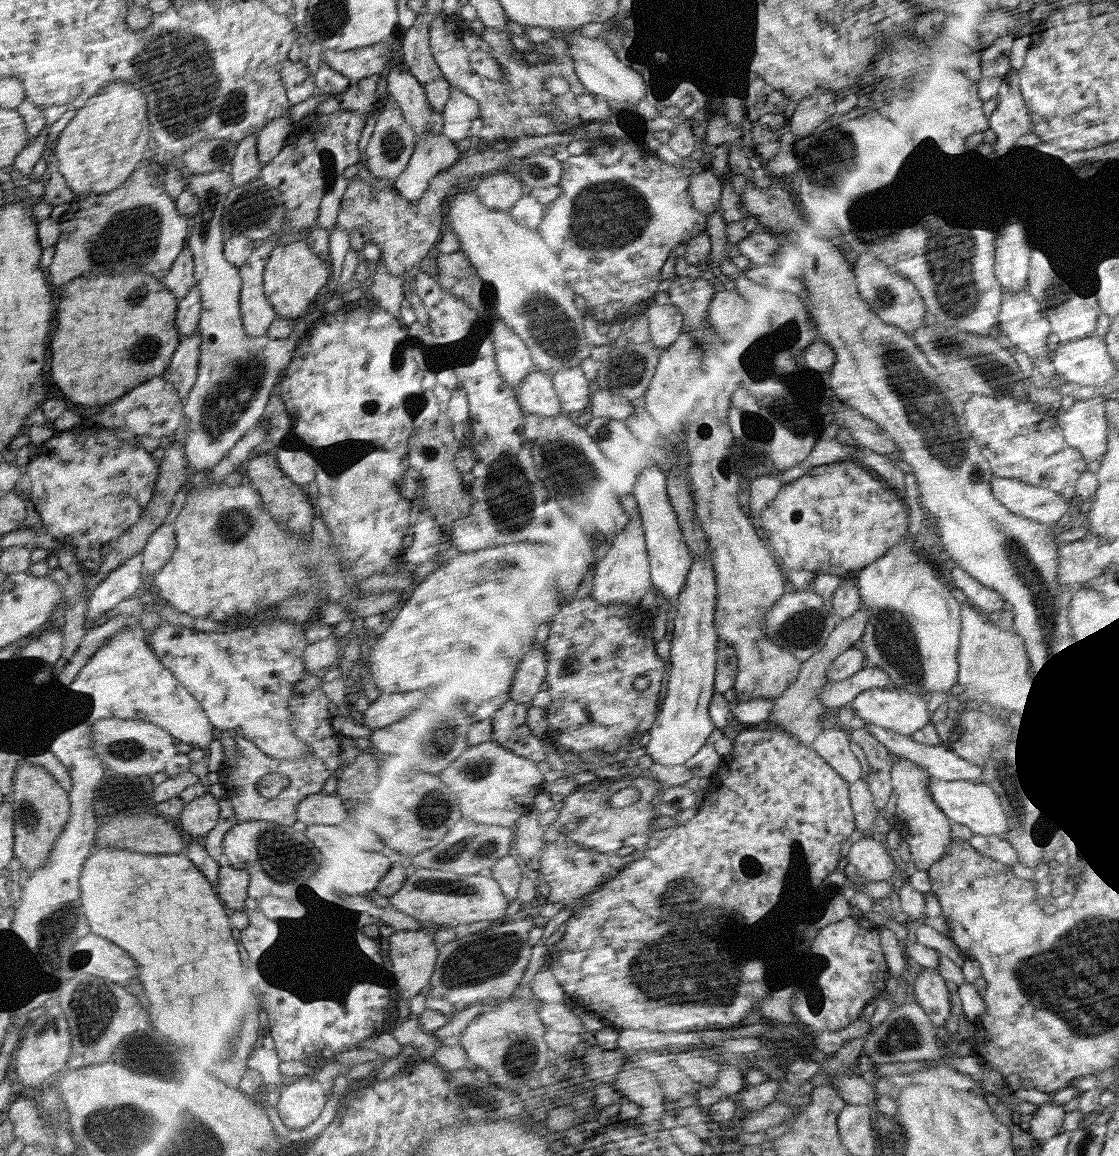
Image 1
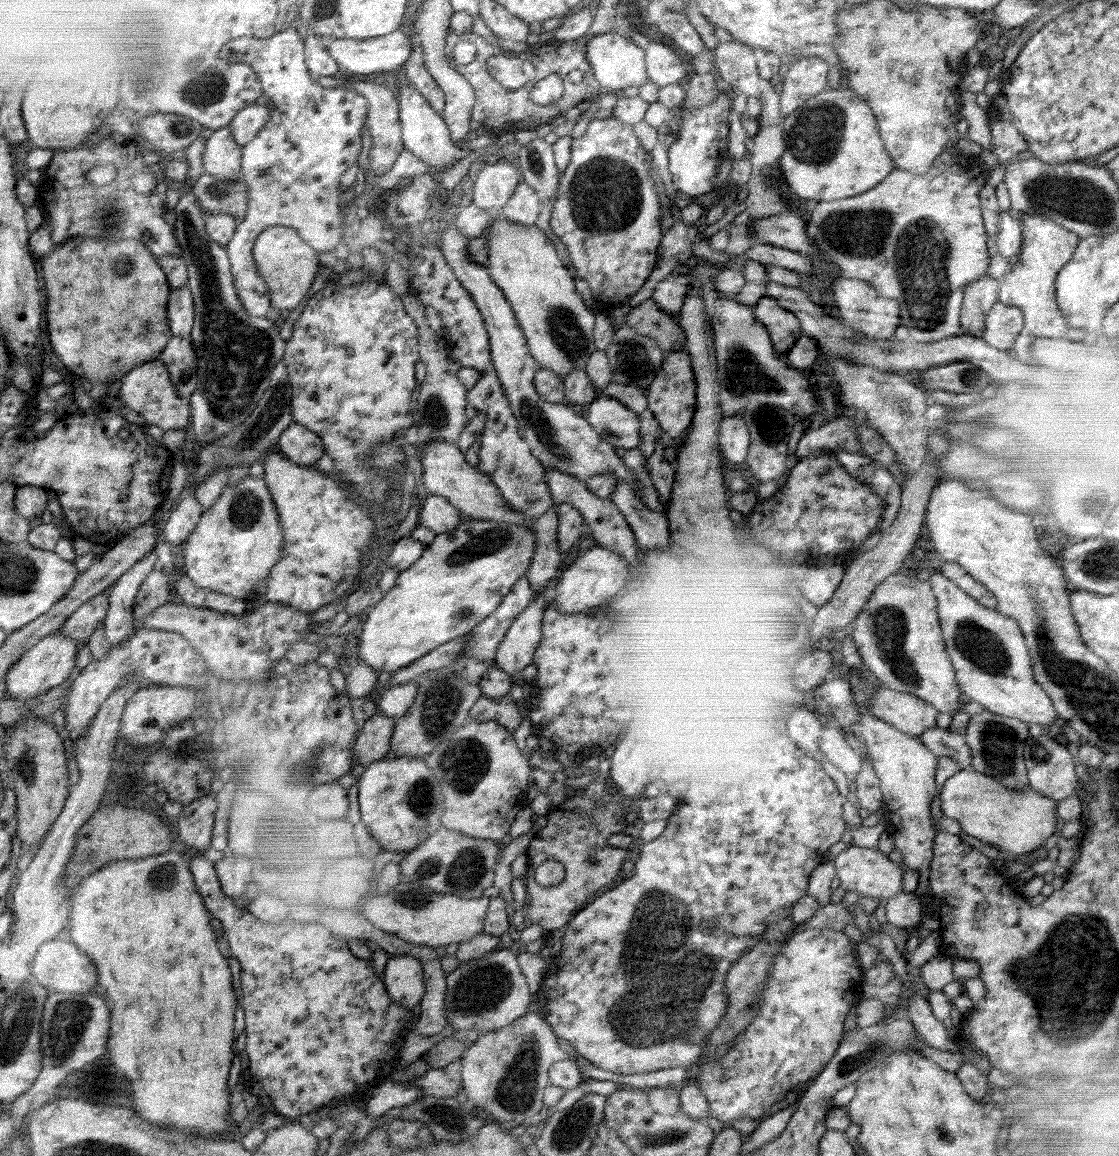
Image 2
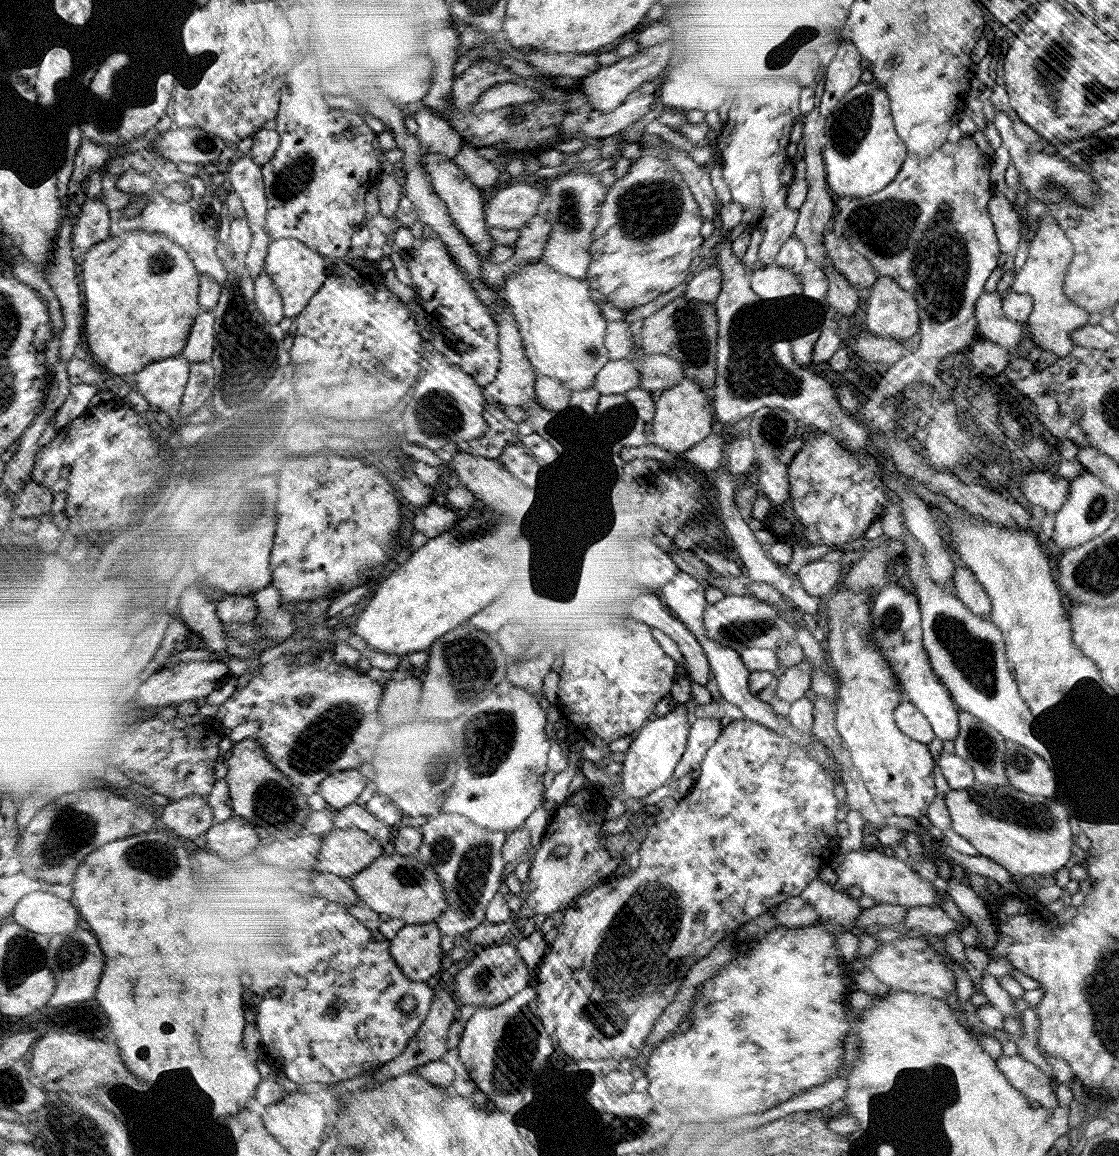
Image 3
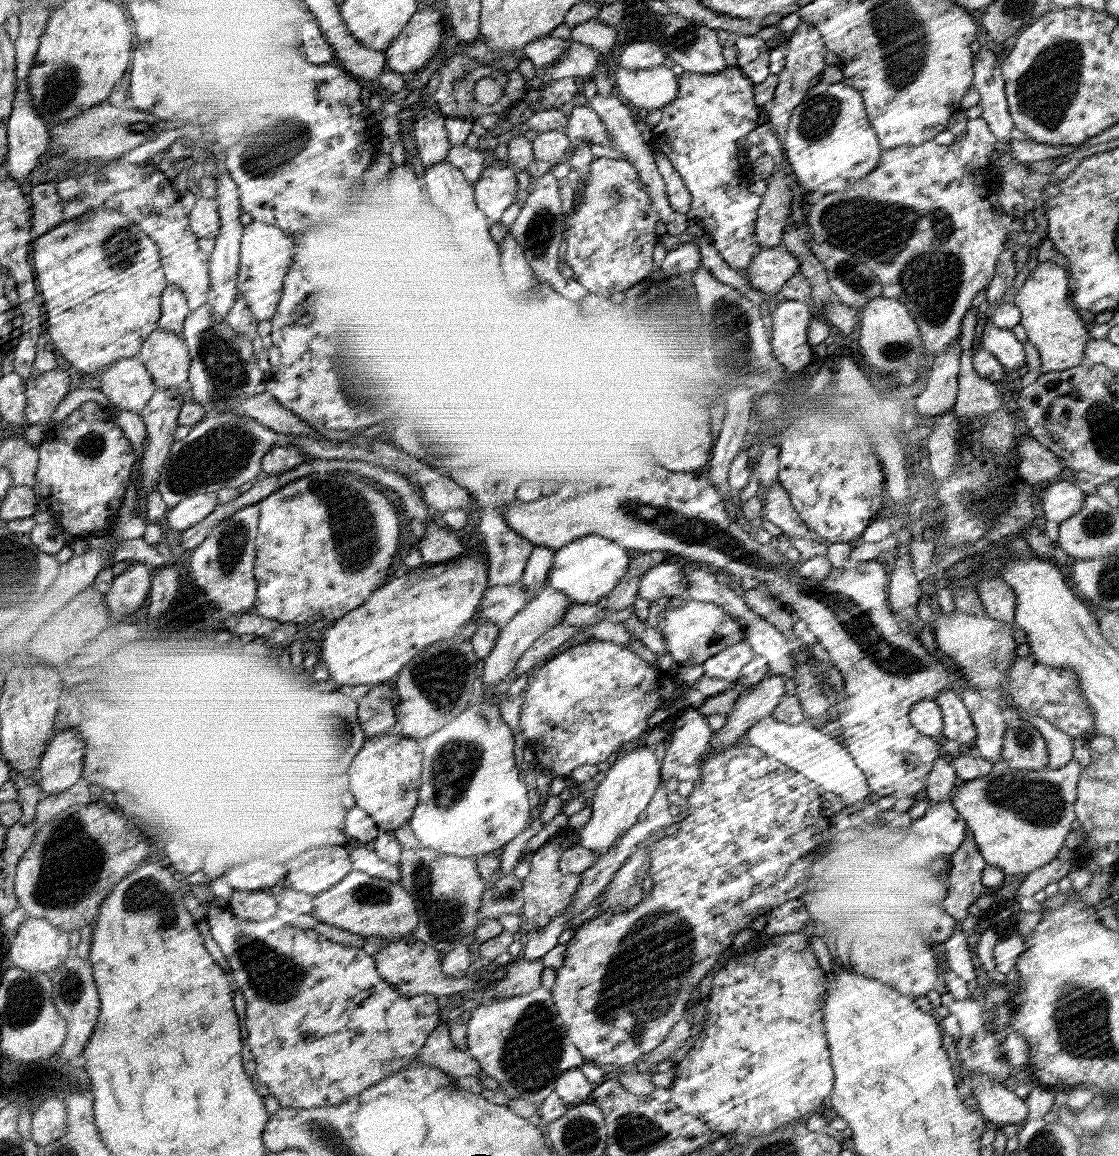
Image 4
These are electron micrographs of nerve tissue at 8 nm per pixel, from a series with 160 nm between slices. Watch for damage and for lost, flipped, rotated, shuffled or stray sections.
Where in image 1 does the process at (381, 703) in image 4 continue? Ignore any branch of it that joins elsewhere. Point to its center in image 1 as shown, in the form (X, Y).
(360, 775)

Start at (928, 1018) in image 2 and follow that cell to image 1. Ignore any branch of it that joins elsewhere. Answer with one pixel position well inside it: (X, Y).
(932, 992)

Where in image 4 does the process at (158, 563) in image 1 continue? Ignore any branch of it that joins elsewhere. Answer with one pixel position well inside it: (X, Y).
(193, 510)

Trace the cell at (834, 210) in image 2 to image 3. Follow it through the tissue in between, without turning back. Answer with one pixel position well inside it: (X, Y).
(932, 226)

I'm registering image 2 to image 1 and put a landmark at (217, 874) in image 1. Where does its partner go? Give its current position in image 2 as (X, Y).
(216, 876)

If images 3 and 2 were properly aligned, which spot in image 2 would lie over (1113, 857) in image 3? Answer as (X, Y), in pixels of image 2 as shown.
(1102, 843)

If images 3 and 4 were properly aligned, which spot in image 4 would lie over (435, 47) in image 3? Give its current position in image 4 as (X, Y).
(428, 16)

